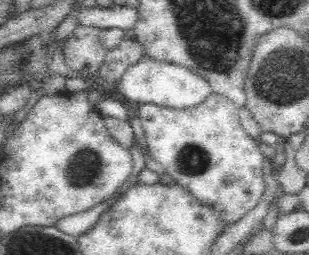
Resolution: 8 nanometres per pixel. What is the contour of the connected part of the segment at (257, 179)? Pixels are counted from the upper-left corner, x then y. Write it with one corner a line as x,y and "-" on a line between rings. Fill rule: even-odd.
213,93
208,96
208,98
198,106
186,109
173,109
168,107
161,107
156,104
142,104
139,106
139,117
142,121
142,127
144,128
145,139
147,140
147,146
149,154
154,158
158,165
165,168
166,172
174,178
178,185
182,188
188,190
192,193
194,198
197,198
205,207
208,207
212,214
219,220
221,224
229,225
236,220
240,220
246,212
252,210
263,197
263,192
265,191
266,181
264,180
264,174
262,170
262,159
263,153
257,146
257,141
252,140
241,126
241,121
239,118
239,109
237,109
228,99
220,96
219,94

